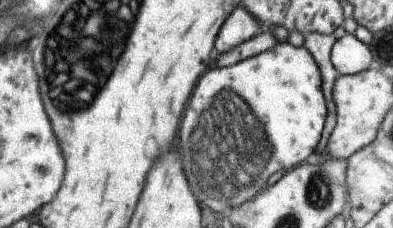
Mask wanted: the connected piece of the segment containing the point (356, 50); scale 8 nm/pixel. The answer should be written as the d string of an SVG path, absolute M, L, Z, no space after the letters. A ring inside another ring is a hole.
M345 34L334 41L329 59L338 75L353 75L374 66L372 55L354 35Z

